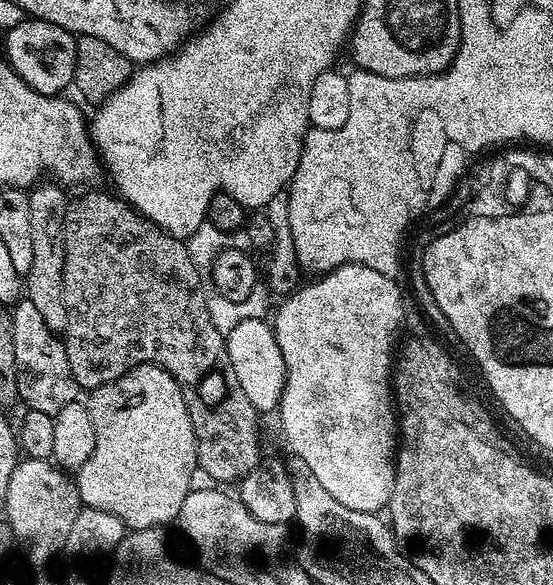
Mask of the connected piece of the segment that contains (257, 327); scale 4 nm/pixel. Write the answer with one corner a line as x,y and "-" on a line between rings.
249,319
240,322
226,337
229,362
240,388
260,414
266,414
273,409
275,411
281,405
283,388
286,385
286,367
273,327
267,321

